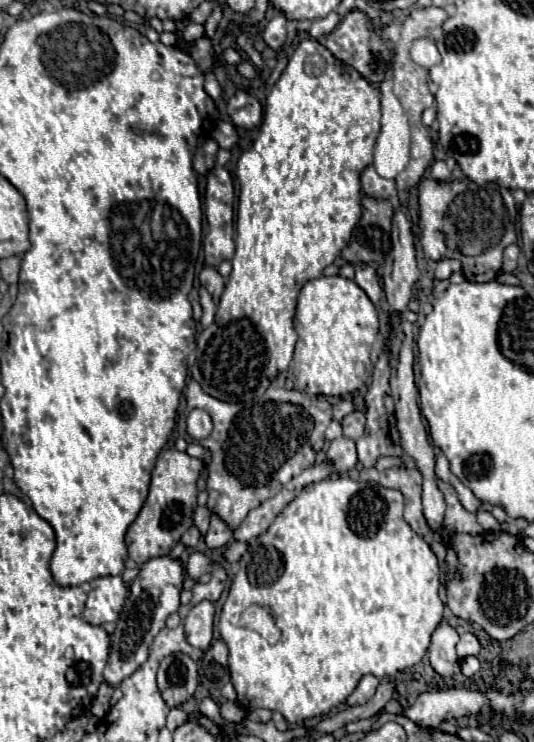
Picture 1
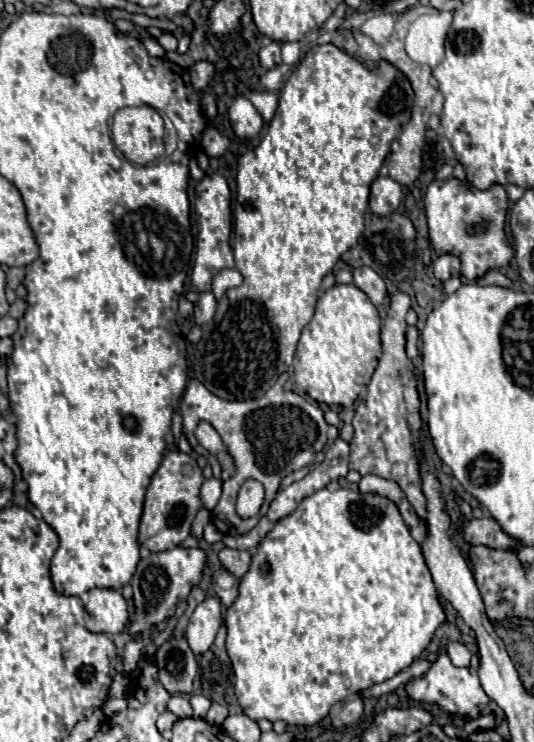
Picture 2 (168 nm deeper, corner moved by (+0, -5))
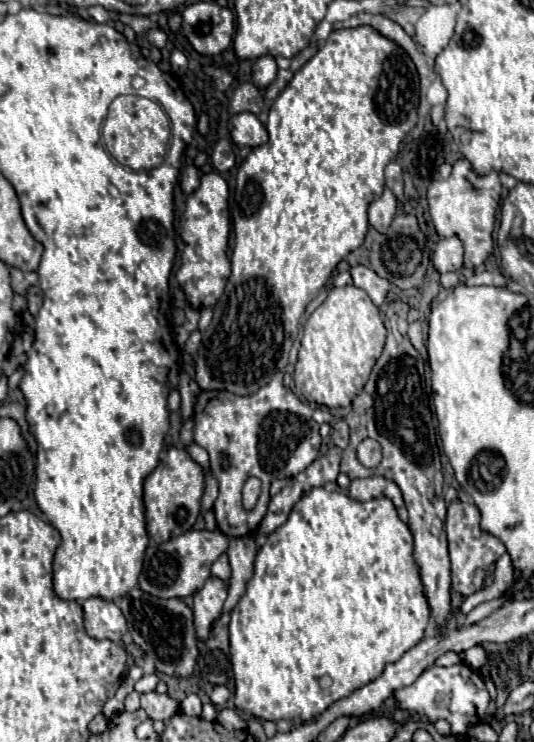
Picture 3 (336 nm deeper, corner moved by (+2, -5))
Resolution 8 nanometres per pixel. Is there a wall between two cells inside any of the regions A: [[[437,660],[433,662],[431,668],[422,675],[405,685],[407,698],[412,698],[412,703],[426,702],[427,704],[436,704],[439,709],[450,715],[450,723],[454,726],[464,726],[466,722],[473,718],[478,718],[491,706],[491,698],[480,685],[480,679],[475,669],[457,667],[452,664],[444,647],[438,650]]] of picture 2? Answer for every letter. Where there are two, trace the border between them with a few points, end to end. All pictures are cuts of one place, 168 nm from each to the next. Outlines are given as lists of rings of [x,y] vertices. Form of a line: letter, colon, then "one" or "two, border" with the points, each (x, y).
A: one

